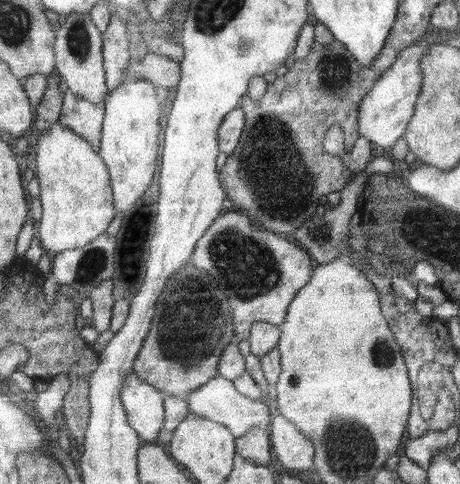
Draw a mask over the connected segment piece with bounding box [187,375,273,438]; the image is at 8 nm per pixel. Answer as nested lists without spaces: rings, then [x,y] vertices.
[[[219,375],[188,394],[187,404],[189,412],[223,424],[226,428],[231,429],[232,433],[235,433],[236,438],[246,435],[254,427],[269,430],[272,422],[273,412],[269,411],[270,409],[264,402],[251,400],[250,397],[244,396],[236,389],[232,380],[227,380]]]

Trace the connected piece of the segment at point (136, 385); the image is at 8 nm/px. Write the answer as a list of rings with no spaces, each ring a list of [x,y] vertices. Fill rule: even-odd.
[[[134,371],[127,376],[122,397],[132,426],[144,442],[157,444],[166,425],[166,395]]]

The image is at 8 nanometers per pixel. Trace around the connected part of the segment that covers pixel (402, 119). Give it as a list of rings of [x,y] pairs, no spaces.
[[[444,32],[425,33],[426,40],[422,41],[423,45],[411,45],[401,50],[392,66],[378,77],[372,88],[368,89],[364,99],[358,103],[357,132],[359,137],[386,151],[390,151],[394,143],[403,137],[408,121],[414,113],[414,105],[420,95],[420,87],[422,87],[422,77],[424,76],[422,76],[422,68],[420,68],[420,59],[428,51],[428,47],[432,47],[436,43],[444,44],[443,34]]]

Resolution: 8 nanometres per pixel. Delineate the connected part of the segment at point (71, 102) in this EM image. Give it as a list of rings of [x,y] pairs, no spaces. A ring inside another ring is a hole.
[[[69,89],[65,92],[65,105],[60,122],[86,138],[94,145],[96,152],[100,152],[107,115],[106,106],[107,101],[96,104]]]

